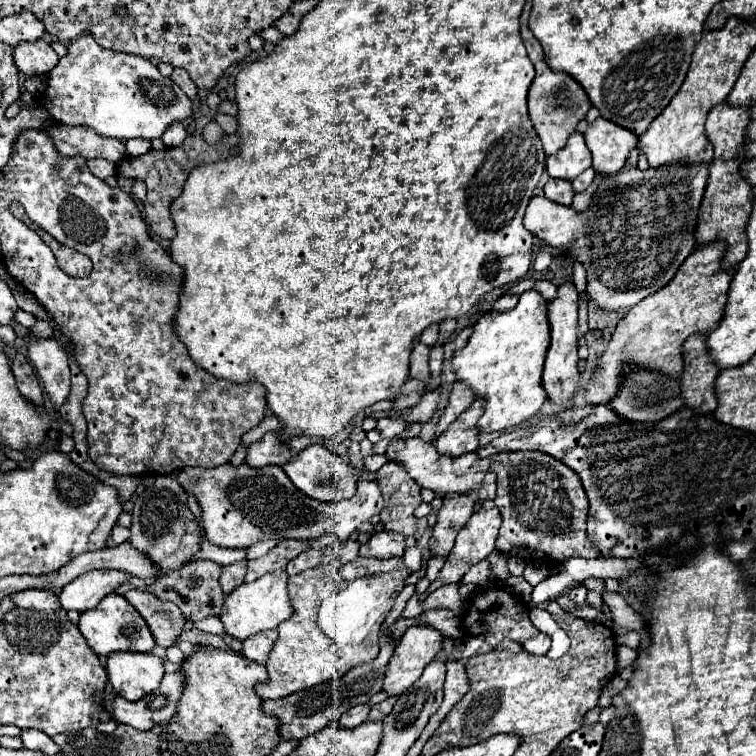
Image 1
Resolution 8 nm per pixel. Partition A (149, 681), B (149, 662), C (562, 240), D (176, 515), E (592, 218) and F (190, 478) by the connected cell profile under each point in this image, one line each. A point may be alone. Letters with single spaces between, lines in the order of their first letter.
A B
C E
D
F

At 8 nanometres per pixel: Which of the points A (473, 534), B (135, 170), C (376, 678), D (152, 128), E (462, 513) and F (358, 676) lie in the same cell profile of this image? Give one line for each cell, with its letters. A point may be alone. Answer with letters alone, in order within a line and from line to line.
A
B
C F
D
E

